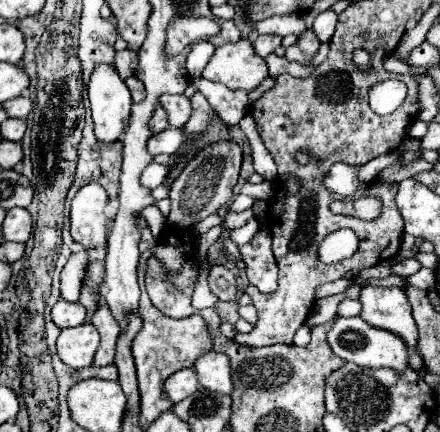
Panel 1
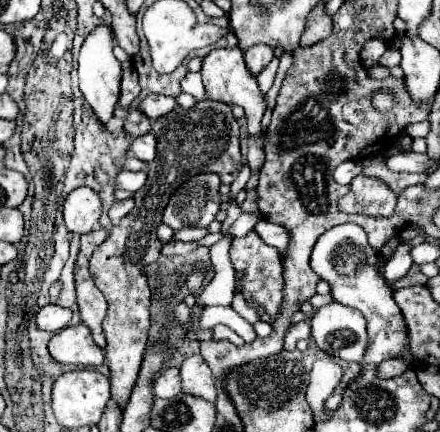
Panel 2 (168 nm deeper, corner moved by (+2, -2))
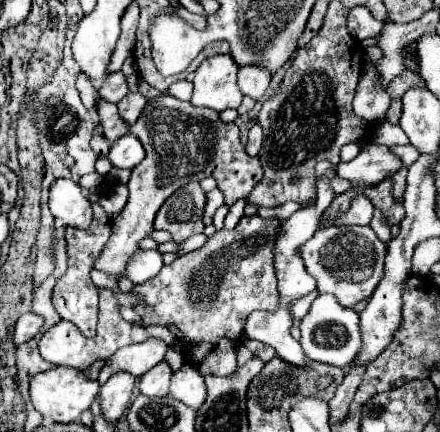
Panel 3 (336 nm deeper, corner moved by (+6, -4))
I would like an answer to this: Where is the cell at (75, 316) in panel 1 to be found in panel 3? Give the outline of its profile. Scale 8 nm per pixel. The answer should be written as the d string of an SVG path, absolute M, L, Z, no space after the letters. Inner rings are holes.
M28 312L28 314L20 316L18 322L16 322L16 328L14 328L14 338L12 338L14 346L20 346L20 344L24 344L26 340L32 340L32 338L40 332L42 324L44 324L44 320L42 320L42 316L38 316L38 314Z

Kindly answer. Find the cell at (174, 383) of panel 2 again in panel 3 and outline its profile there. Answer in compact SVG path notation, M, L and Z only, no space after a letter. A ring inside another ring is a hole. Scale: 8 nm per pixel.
M166 362L156 364L152 370L148 370L142 378L140 378L140 394L156 398L156 396L168 396L168 384L170 384L170 366Z

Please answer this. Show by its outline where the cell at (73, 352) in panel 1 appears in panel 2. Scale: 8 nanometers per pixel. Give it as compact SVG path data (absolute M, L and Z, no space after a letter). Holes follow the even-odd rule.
M84 324L60 330L50 340L48 350L60 364L74 364L82 368L100 366L104 360L104 352L94 344L90 328Z

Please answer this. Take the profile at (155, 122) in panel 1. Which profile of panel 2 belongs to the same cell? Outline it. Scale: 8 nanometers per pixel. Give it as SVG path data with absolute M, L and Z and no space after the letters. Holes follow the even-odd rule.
M134 110L130 114L124 114L124 128L132 138L138 138L138 136L144 136L146 132L150 132L152 124L150 124L148 116L144 116L144 112Z

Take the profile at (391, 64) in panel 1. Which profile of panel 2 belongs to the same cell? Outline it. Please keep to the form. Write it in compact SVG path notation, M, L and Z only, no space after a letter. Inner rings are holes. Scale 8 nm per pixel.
M381 40L368 41L360 51L360 58L365 67L372 67L378 64L378 59L386 51L387 44Z

